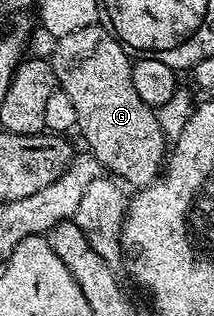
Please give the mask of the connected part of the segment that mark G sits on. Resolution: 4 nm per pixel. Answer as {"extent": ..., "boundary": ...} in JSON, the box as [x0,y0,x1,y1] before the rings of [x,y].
{"extent":[49,25,169,189],"boundary":[[[96,25],[58,36],[49,62],[55,70],[56,84],[69,93],[77,109],[78,134],[83,134],[86,150],[96,161],[124,184],[132,183],[135,189],[160,178],[169,139],[167,143],[155,116],[156,108],[145,105],[137,95],[131,72],[133,59],[127,48],[106,27]]]}

